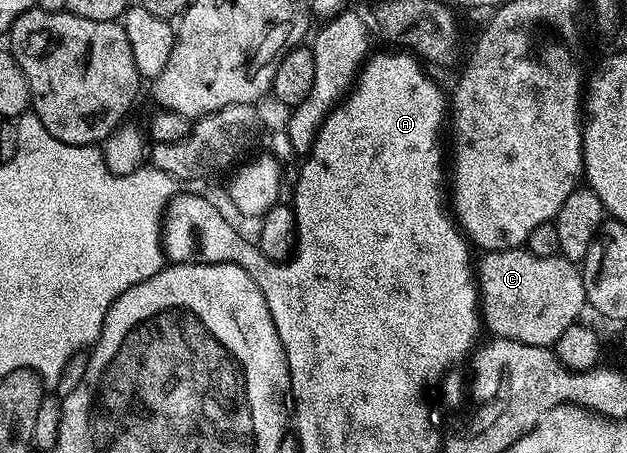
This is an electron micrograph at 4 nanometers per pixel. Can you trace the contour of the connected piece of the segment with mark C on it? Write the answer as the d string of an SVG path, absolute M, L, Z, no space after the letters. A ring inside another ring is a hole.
M521 246L518 248L507 248L505 252L484 252L482 258L484 258L484 261L481 262L479 261L478 264L478 284L479 287L482 289L482 322L483 325L488 328L490 331L492 331L491 335L493 337L502 339L502 340L513 340L514 342L522 342L526 346L538 346L539 348L547 348L549 346L554 346L558 342L558 338L562 338L562 334L566 330L566 326L570 326L571 324L577 323L581 319L580 316L580 311L585 311L586 308L586 290L584 289L584 273L581 271L579 267L573 261L571 260L565 260L563 256L551 256L550 258L538 258L537 256L534 255L533 252L528 251L527 247Z

